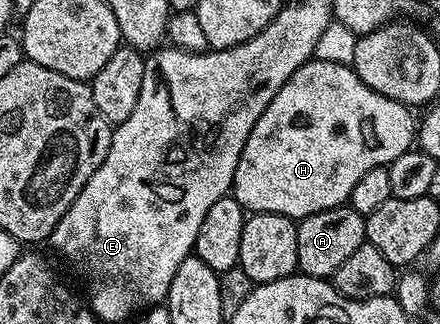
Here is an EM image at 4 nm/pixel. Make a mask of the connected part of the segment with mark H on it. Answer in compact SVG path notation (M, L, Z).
M314 56L308 62L298 65L295 73L287 80L287 84L283 84L283 88L279 88L279 92L275 92L275 96L271 100L271 104L267 104L263 116L259 116L259 120L255 120L255 128L251 128L251 136L247 136L247 144L243 144L239 164L235 164L235 176L231 187L232 197L236 198L237 203L245 207L246 211L258 214L282 214L294 220L306 218L315 212L323 212L327 208L346 205L351 196L351 188L355 188L355 184L359 184L359 180L363 180L363 176L367 176L367 172L371 172L371 168L388 166L395 160L395 156L403 156L403 152L407 152L414 145L415 118L413 122L413 114L414 111L410 107L399 104L387 96L379 96L379 92L367 88L367 84L363 84L363 80L359 80L359 76L353 71L352 66L335 64L331 60L319 60Z

